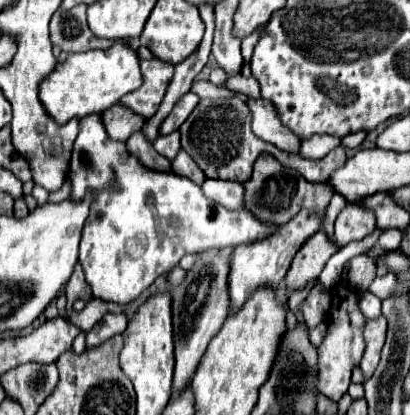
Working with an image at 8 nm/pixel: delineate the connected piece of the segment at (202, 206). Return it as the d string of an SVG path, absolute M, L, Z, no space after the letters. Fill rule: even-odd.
M90 115L90 119L80 119L80 133L74 141L68 179L72 181L70 197L74 197L74 199L82 199L88 189L94 189L98 193L90 207L90 217L82 229L80 263L84 267L86 281L92 287L92 295L98 299L104 299L104 301L120 303L120 305L126 305L132 299L136 299L146 287L152 285L152 281L158 275L176 267L178 261L186 253L256 243L260 239L274 235L280 229L280 225L266 223L266 221L250 215L246 209L228 211L226 207L206 199L206 195L202 195L202 187L194 185L190 179L186 179L182 175L174 175L172 171L146 169L142 163L138 163L138 159L134 155L128 153L124 143L108 139L106 127L102 127L100 115ZM112 177L118 179L118 185L120 185L118 193L108 189L108 183Z

